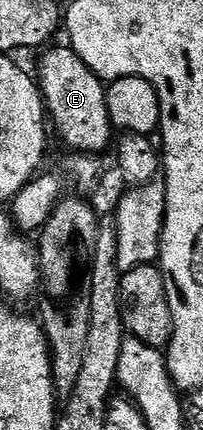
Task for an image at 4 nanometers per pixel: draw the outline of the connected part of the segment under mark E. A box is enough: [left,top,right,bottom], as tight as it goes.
[38,46,114,153]

